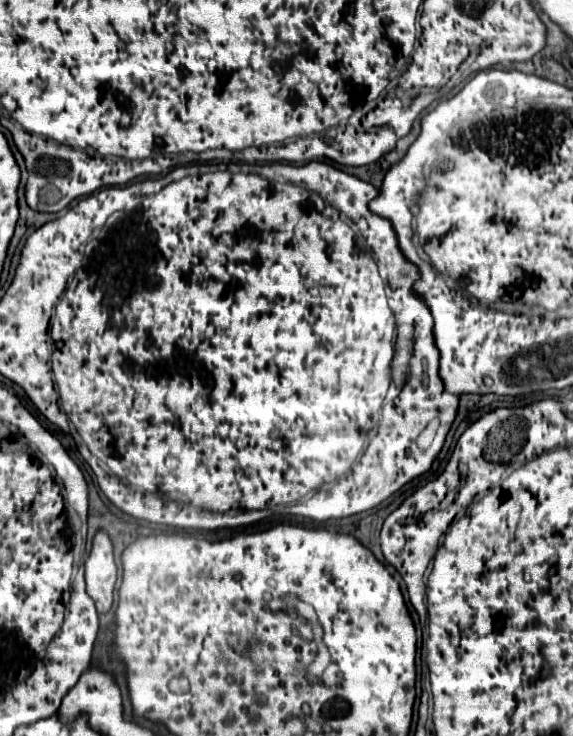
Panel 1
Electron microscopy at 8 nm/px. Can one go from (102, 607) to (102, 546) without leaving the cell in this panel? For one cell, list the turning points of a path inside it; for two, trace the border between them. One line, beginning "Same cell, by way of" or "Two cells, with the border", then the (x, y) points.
Same cell, by way of (100, 594)

